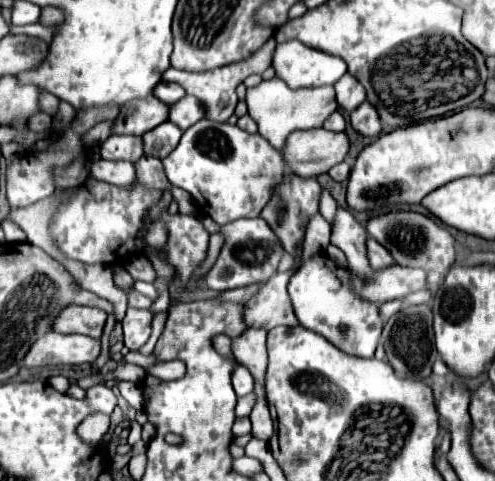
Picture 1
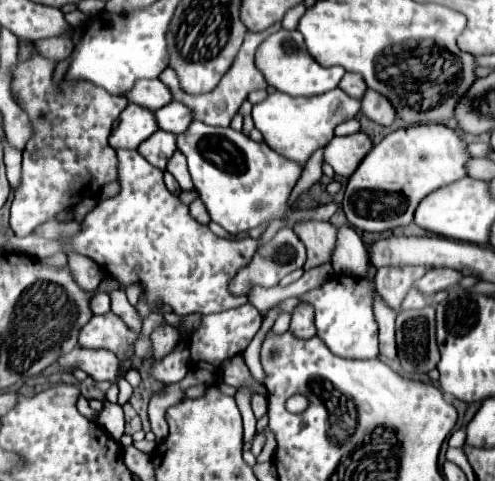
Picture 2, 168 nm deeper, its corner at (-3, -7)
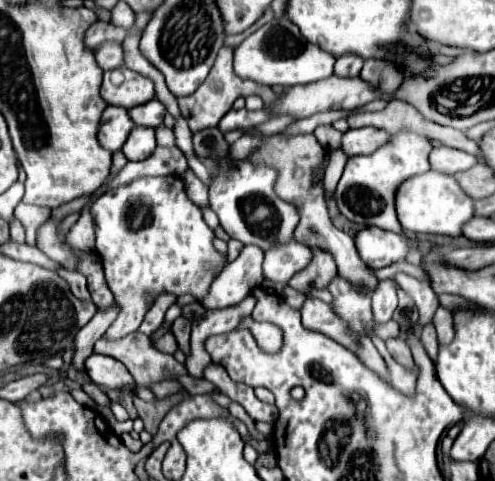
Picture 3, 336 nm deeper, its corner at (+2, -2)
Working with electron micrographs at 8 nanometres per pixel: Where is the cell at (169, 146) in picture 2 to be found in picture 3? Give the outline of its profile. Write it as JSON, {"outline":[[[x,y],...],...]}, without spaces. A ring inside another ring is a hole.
{"outline":[[[134,128],[126,146],[122,146],[122,152],[124,156],[130,160],[130,162],[138,162],[138,160],[144,160],[148,158],[156,148],[156,138],[154,138],[154,128]]]}

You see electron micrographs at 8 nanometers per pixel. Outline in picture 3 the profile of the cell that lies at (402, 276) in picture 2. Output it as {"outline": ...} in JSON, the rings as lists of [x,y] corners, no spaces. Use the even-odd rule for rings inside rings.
{"outline":[[[380,280],[376,292],[372,294],[374,322],[386,324],[392,318],[396,306],[398,306],[398,298],[396,298],[396,286],[394,286],[394,282]]]}

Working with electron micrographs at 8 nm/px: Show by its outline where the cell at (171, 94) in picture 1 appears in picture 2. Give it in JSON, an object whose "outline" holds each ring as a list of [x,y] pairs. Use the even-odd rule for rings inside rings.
{"outline":[[[143,79],[139,83],[135,83],[133,91],[129,91],[125,95],[131,103],[135,101],[141,107],[147,107],[149,111],[157,111],[163,105],[171,103],[171,91],[167,91],[167,87],[159,81],[159,79]]]}

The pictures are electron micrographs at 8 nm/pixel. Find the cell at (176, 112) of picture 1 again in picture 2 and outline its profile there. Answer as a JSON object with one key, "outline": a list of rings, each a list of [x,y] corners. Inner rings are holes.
{"outline":[[[171,101],[163,109],[155,111],[155,117],[157,117],[159,129],[169,131],[169,133],[175,133],[175,135],[187,131],[187,125],[193,123],[191,109],[189,107],[183,107],[183,103],[179,103],[179,101]]]}

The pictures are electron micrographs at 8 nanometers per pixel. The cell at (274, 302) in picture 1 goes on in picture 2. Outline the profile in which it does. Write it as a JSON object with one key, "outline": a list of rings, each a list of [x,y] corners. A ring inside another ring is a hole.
{"outline":[[[299,303],[293,311],[291,311],[291,325],[289,331],[297,337],[297,339],[309,339],[315,335],[315,325],[313,325],[313,307]]]}

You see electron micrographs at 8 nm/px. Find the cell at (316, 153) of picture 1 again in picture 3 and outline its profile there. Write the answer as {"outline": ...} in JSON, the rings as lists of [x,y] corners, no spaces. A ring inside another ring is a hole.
{"outline":[[[356,128],[356,130],[348,130],[342,138],[342,150],[348,156],[356,156],[356,154],[370,154],[374,150],[378,150],[378,146],[384,146],[390,140],[390,134],[386,130],[378,130],[378,128]]]}

